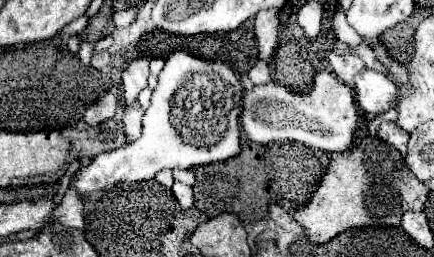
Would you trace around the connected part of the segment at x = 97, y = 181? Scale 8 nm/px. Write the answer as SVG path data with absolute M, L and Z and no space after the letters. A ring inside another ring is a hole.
M175 51L161 69L157 77L157 87L151 95L151 105L143 115L143 131L141 137L133 143L123 145L121 149L113 149L97 155L87 167L83 167L75 179L75 189L81 195L89 195L93 191L105 189L107 185L115 185L119 181L147 181L157 175L157 171L165 167L195 167L209 165L217 161L225 161L229 157L239 155L241 151L241 97L243 87L237 79L237 73L225 65L223 61L205 61L185 51Z

